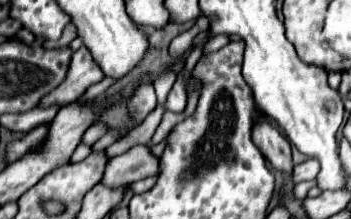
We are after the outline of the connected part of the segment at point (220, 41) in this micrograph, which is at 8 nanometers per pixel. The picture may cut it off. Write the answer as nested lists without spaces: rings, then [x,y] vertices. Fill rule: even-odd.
[[[220,34],[220,36],[216,36],[216,38],[210,38],[210,42],[204,46],[204,56],[208,56],[210,52],[216,52],[216,50],[220,50],[220,48],[224,48],[226,44],[230,42],[230,38],[226,36],[226,34]]]

